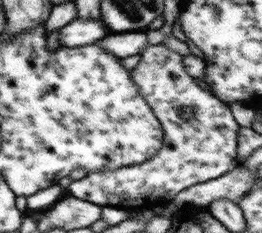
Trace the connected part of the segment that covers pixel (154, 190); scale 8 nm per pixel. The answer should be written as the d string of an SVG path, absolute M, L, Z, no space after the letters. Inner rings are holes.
M163 43L150 45L141 53L140 62L131 69L131 77L139 88L139 93L144 97L162 126L164 133L162 148L142 164L121 166L119 169L105 173L100 171L88 172L86 177L72 181L71 185L64 189L64 195L87 200L98 206L119 206L126 211L142 211L167 203L171 200L171 196L178 194L181 190L194 186L194 184L214 180L240 165L240 162L237 161L237 142L240 127L234 120L229 105L222 102L209 90L201 88L194 81L194 77L186 72L182 54L170 50ZM180 106L191 108L194 118L182 119L178 114Z

